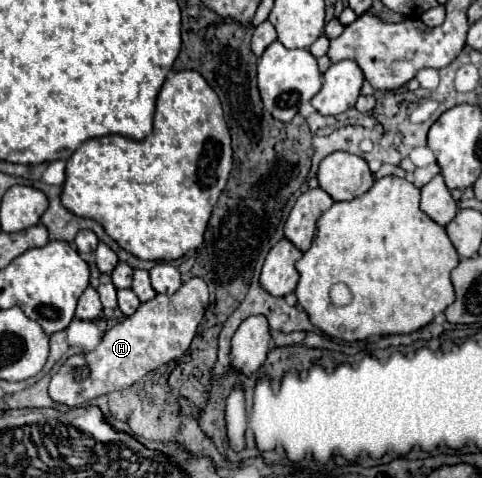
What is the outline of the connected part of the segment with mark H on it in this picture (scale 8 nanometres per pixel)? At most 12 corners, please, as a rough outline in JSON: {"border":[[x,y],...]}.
{"border":[[191,277],[113,325],[49,383],[79,407],[189,349],[209,289]]}

